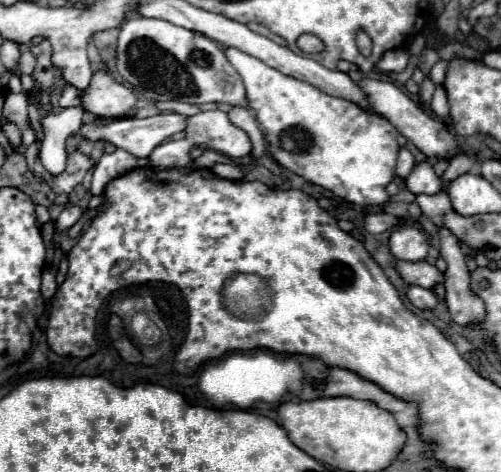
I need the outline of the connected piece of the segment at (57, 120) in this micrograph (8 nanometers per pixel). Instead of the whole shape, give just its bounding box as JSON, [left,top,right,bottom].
[39,107,85,175]

